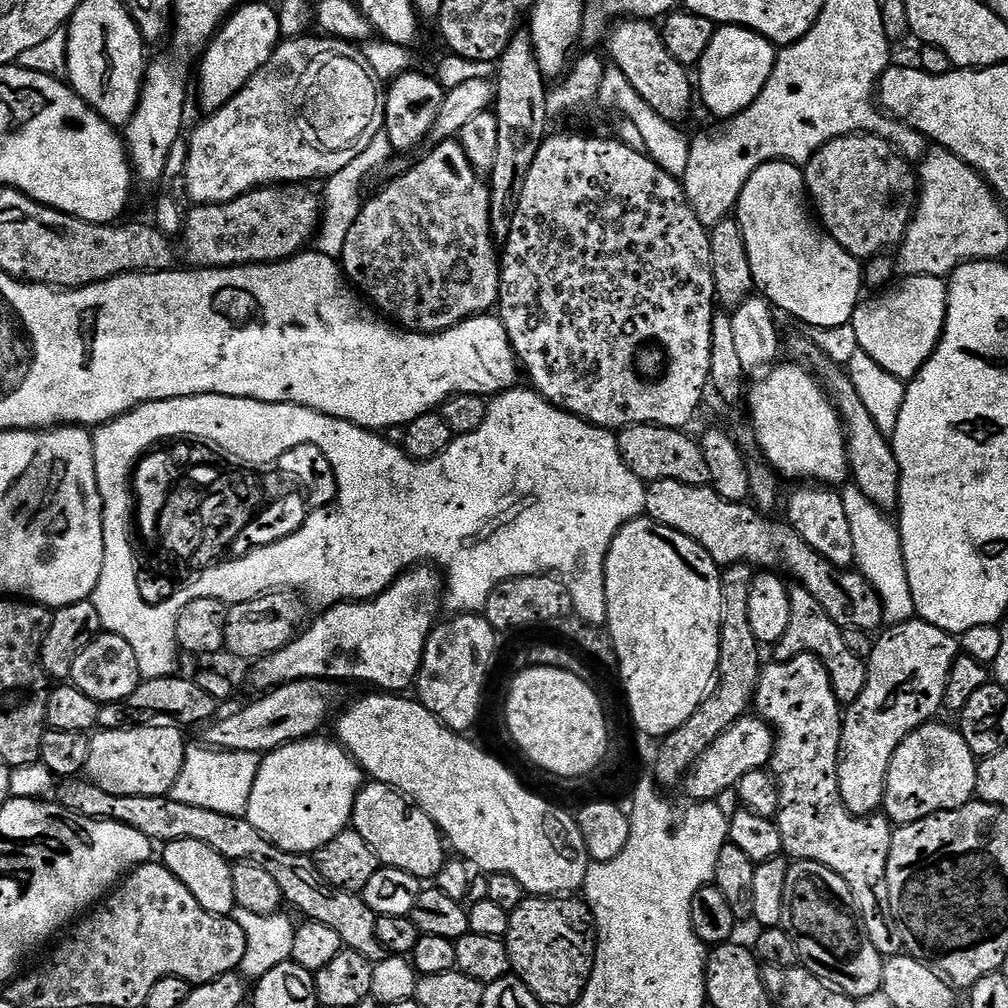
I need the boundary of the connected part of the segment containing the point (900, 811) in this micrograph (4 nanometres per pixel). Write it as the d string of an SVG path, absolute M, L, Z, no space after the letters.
M940 723L923 724L894 750L882 805L893 825L912 824L939 812L954 811L976 796L978 757L959 730Z

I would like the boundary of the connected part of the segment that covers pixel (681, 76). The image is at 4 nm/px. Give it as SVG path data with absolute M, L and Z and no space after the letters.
M639 18L617 23L606 40L607 59L622 70L622 74L641 98L650 104L651 109L656 110L665 120L681 122L680 120L687 118L688 111L692 108L694 80L691 75L688 77L689 69L679 64L670 50L666 50L661 29L651 28L652 26Z

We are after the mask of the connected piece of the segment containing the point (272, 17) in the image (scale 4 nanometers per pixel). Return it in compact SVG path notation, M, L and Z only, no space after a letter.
M245 4L237 8L220 25L212 43L203 53L200 64L200 104L205 113L216 112L235 98L260 68L270 62L276 45L281 43L280 17L277 9L268 4Z

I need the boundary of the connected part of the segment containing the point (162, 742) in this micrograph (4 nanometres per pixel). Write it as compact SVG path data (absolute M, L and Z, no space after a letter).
M153 725L130 730L97 731L90 738L90 754L85 768L87 779L115 796L168 796L181 776L188 742L184 740L183 729L177 725Z

